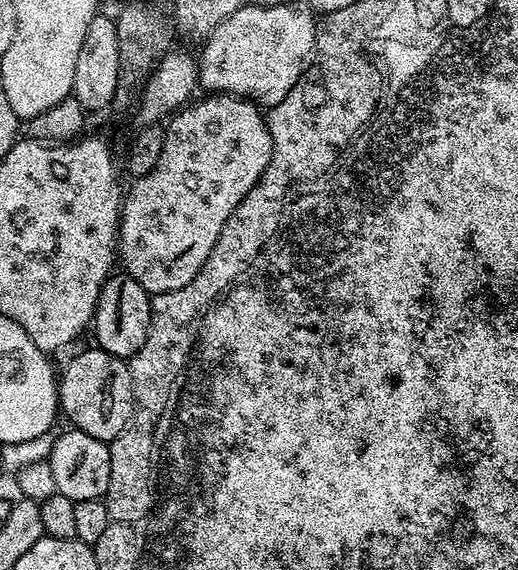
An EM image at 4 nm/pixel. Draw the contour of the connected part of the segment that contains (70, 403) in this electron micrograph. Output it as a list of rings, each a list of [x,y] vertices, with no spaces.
[[[99,347],[84,349],[59,374],[60,413],[68,416],[75,428],[105,443],[128,428],[134,412],[132,370],[122,357],[110,355]]]

